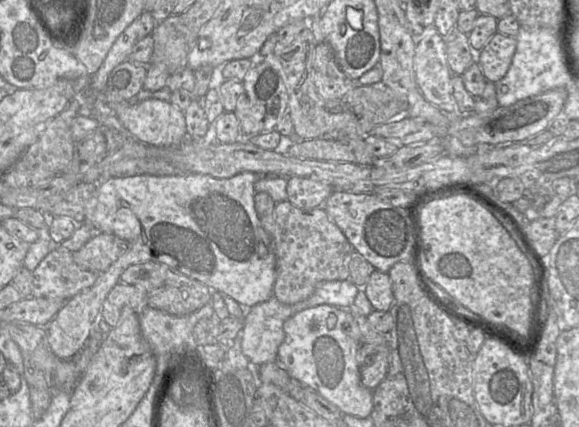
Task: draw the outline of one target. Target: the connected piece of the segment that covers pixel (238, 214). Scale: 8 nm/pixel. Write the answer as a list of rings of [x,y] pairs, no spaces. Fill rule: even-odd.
[[[243,172],[231,178],[219,179],[204,174],[183,173],[172,176],[148,174],[130,177],[110,177],[97,183],[97,192],[87,202],[85,221],[97,231],[113,234],[128,243],[128,250],[105,272],[99,273],[93,286],[78,293],[58,311],[45,327],[53,353],[60,359],[75,357],[88,343],[91,326],[121,274],[131,265],[156,262],[199,281],[222,295],[228,295],[240,305],[252,307],[273,296],[276,278],[276,255],[272,237],[263,228],[255,209],[255,182],[262,177]]]

